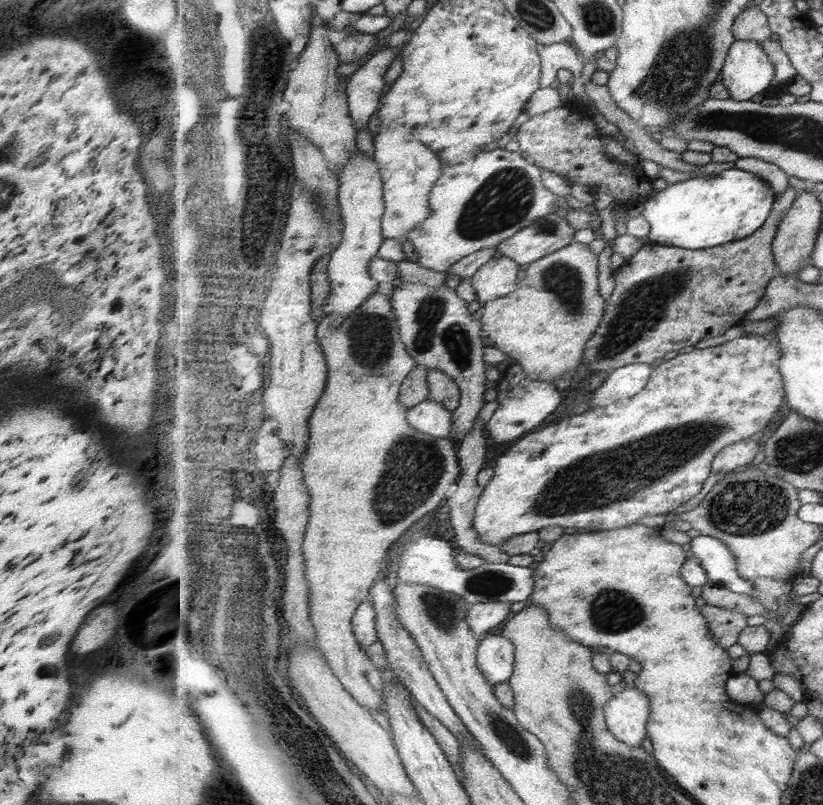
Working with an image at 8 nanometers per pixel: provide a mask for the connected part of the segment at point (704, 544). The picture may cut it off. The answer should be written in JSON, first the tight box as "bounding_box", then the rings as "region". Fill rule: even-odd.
{"bounding_box":[688,534,758,600],"region":[[[700,534],[689,542],[688,552],[701,562],[710,584],[727,587],[739,594],[748,594],[758,600],[754,596],[754,584],[737,572],[737,559],[722,540]]]}

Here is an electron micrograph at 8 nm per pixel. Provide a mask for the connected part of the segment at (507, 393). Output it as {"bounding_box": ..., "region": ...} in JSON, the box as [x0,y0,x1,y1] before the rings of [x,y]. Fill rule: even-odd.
{"bounding_box":[486,364,564,443],"region":[[[519,364],[504,365],[502,370],[504,376],[496,387],[499,392],[496,401],[499,405],[486,424],[486,430],[493,441],[508,443],[515,440],[515,438],[521,439],[523,435],[527,436],[531,430],[535,430],[545,418],[549,418],[559,408],[564,395],[558,390],[555,383],[531,380]]]}

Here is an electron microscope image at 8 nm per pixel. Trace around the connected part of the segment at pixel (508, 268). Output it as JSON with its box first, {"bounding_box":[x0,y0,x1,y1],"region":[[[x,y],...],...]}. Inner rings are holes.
{"bounding_box":[472,255,521,304],"region":[[[499,255],[480,267],[472,277],[478,302],[485,304],[505,298],[518,289],[521,265],[509,256]]]}

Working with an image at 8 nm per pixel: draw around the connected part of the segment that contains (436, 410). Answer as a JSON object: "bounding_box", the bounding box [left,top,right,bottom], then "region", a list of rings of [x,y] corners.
{"bounding_box":[408,398,453,438],"region":[[[428,398],[408,410],[408,420],[413,428],[435,438],[451,438],[453,417],[448,408]]]}

